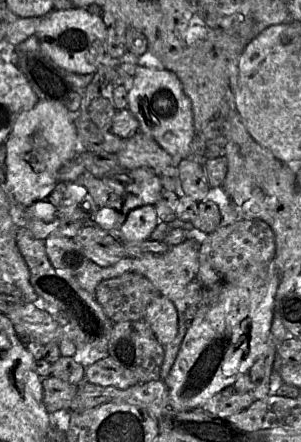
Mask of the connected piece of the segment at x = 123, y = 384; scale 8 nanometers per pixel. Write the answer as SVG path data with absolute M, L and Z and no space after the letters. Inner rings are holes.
M109 356L85 368L84 381L117 389L127 389L139 384L133 374L122 369Z

